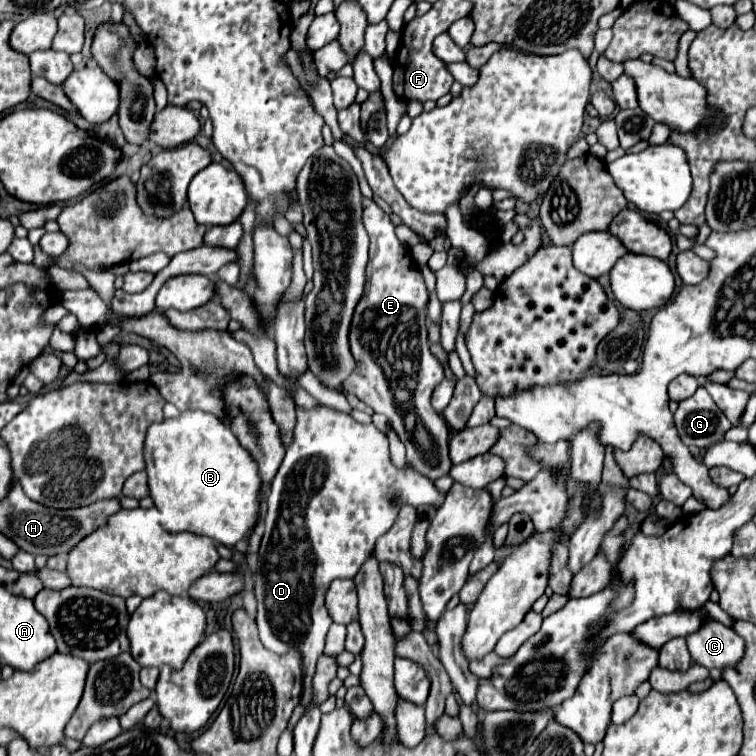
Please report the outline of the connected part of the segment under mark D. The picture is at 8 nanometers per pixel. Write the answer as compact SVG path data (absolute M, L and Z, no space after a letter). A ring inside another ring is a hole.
M319 407L319 409L297 409L297 425L295 425L295 439L293 443L287 447L285 459L275 475L275 479L271 481L271 491L267 495L267 511L265 511L265 535L261 539L261 549L259 549L259 563L257 569L253 571L255 577L255 597L257 597L257 627L259 627L259 639L261 643L273 651L273 653L285 653L289 649L299 649L303 653L303 679L305 679L305 689L303 689L303 697L301 697L301 705L307 705L311 701L311 679L315 675L315 663L323 653L323 645L325 645L325 635L329 631L329 625L333 623L327 609L325 609L325 593L327 587L331 585L331 581L335 579L353 579L355 573L359 571L359 567L365 563L365 559L371 555L375 541L387 533L391 529L391 525L395 523L397 511L399 511L399 503L409 503L409 505L433 505L435 509L441 507L445 499L445 493L441 493L427 477L419 475L417 471L413 471L409 465L405 469L397 469L391 463L389 457L389 441L387 437L375 429L375 425L363 425L353 421L349 415L335 411L331 407Z

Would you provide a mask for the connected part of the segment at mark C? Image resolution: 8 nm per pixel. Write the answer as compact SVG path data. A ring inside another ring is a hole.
M709 619L697 633L687 635L687 647L695 663L707 669L737 667L743 659L743 639L723 623Z

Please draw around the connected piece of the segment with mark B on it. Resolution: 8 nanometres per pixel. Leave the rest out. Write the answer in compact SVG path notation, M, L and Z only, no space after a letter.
M183 411L177 419L165 419L163 423L153 423L149 427L147 439L145 439L145 461L147 461L151 497L155 501L155 507L161 511L163 529L167 529L171 533L189 531L189 533L195 533L195 535L211 537L211 539L215 539L217 543L221 543L225 547L235 547L241 539L247 539L253 533L253 529L255 529L255 525L257 525L257 521L261 517L261 499L259 499L259 495L261 495L261 483L263 481L259 481L259 467L255 465L255 459L251 459L251 453L239 445L233 431L223 421L219 421L215 415L203 413L203 411Z

